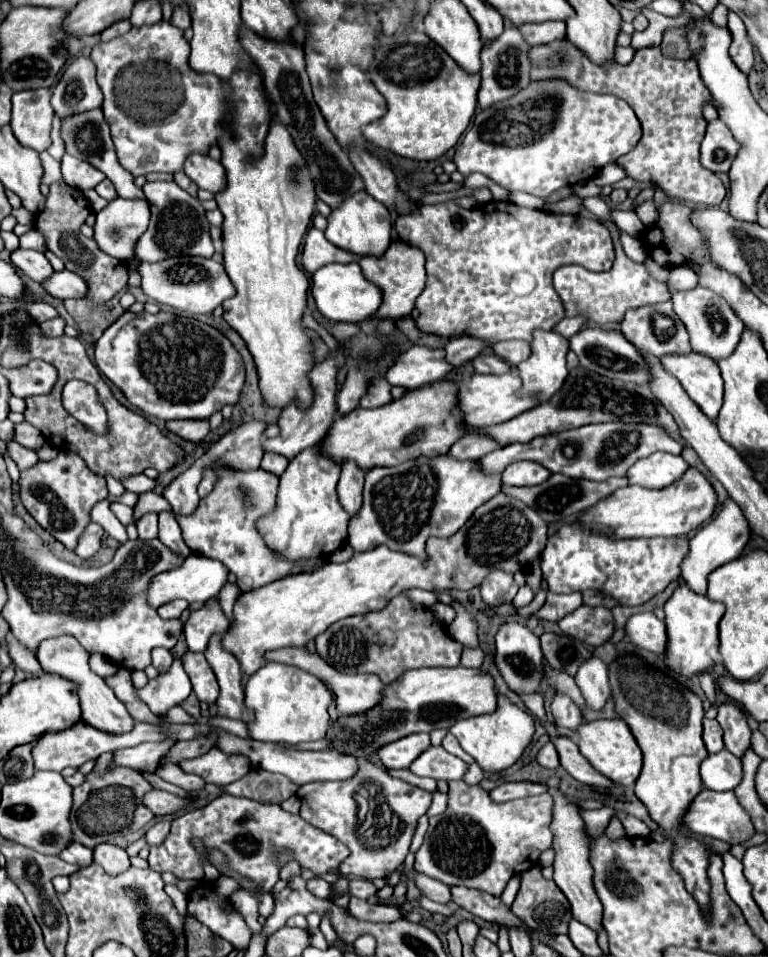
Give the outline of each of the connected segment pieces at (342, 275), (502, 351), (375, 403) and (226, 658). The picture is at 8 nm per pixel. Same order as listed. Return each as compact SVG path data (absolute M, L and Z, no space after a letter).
M356 261L352 263L330 263L320 267L314 275L312 275L312 297L316 295L316 305L318 311L330 319L330 321L344 321L344 323L360 323L364 319L370 317L370 313L374 313L374 309L378 309L382 297L378 297L378 289L374 289L374 285L368 285L368 281L362 277L360 265Z
M512 339L512 341L498 341L492 345L492 351L502 357L506 363L510 363L512 367L516 367L520 361L524 361L530 355L530 345L526 341L520 339Z
M374 377L368 385L368 391L366 395L362 397L360 401L360 407L366 407L366 409L374 409L374 407L382 407L386 403L392 401L392 395L390 395L390 383L384 379L384 377Z
M212 635L208 649L204 651L210 667L214 669L220 685L220 697L216 701L218 715L240 719L244 723L250 721L250 713L244 707L244 691L240 687L240 663L238 659L222 647L222 635Z

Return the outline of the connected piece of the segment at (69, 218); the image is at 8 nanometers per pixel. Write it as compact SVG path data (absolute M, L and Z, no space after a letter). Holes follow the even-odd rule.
M54 183L50 185L50 195L46 199L46 209L36 215L36 229L46 235L48 249L58 255L66 269L80 275L88 283L88 293L84 299L92 301L94 305L108 303L118 291L122 291L128 283L128 271L122 261L114 261L114 257L108 257L102 253L94 239L88 239L80 233L80 225L90 215L90 205L82 191L68 187L66 183ZM72 193L72 195L70 195ZM72 197L72 199L70 199ZM72 207L72 213L70 213Z

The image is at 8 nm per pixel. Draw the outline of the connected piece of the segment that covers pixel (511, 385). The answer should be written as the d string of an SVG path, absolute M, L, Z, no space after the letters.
M510 371L506 375L474 375L468 381L460 383L458 397L460 397L460 409L464 413L464 421L472 427L492 427L504 421L514 419L516 415L530 411L538 405L536 397L518 397L516 393L522 387L522 379L516 371Z

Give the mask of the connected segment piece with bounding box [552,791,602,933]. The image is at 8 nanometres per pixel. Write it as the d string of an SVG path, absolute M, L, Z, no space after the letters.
M552 791L554 797L554 821L552 821L552 831L554 831L554 851L556 851L556 861L554 861L554 881L560 887L560 891L566 895L572 907L574 919L580 923L588 925L594 933L602 931L602 903L598 901L592 885L592 865L588 863L588 837L584 829L584 821L580 817L580 809L560 791Z

